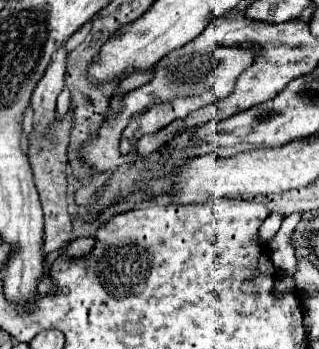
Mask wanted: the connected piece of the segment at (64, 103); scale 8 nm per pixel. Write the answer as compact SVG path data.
M64 89L58 97L58 105L56 105L56 117L58 119L64 119L64 115L68 113L70 109L70 97L68 97L68 89Z

